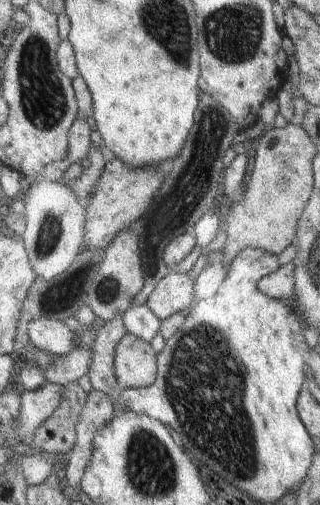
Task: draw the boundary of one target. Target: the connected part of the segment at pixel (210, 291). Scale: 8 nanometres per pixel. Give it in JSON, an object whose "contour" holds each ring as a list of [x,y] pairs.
{"contour":[[[223,251],[205,252],[207,260],[204,269],[194,280],[196,300],[212,297],[226,277],[227,270],[223,264]]]}

